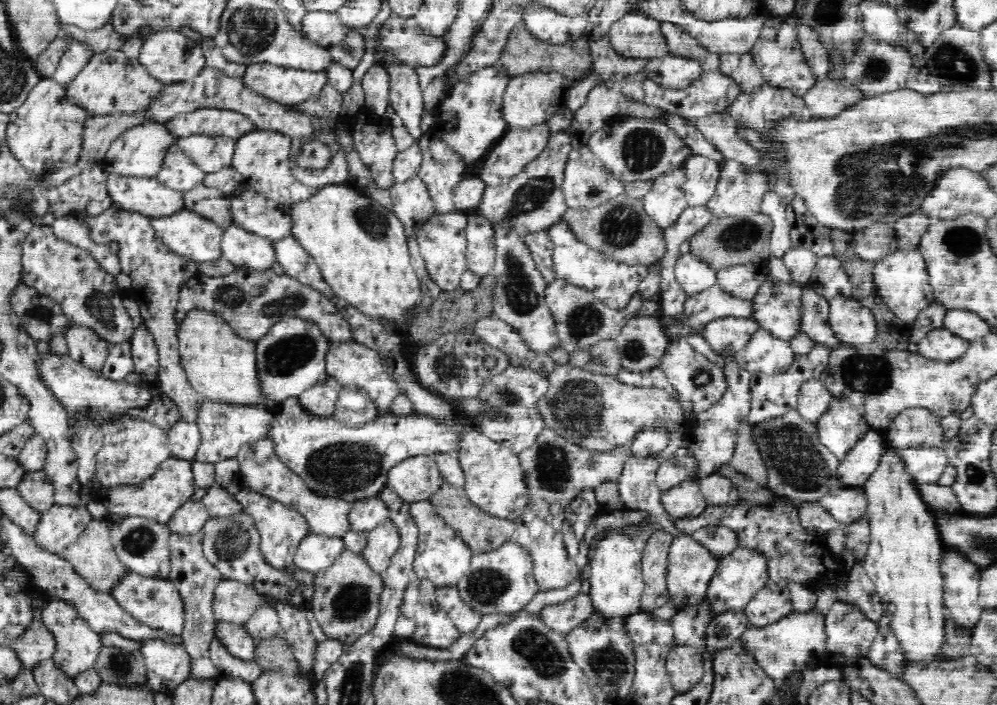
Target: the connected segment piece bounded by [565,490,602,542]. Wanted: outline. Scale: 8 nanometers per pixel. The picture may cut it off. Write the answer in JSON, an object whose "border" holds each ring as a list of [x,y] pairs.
{"border":[[[593,490],[582,491],[580,498],[565,508],[566,518],[570,521],[578,542],[584,538],[586,530],[601,511]]]}

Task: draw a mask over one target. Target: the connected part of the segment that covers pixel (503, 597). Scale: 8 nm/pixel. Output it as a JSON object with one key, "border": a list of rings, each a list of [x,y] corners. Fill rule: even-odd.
{"border":[[[514,540],[484,555],[473,555],[470,570],[459,580],[456,588],[462,602],[482,616],[517,613],[539,592],[530,555]]]}

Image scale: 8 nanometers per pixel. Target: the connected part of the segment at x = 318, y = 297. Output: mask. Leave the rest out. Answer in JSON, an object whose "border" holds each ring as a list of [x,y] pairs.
{"border":[[[238,267],[233,275],[211,277],[194,272],[179,288],[178,320],[191,309],[208,309],[218,313],[245,340],[258,341],[266,332],[284,318],[298,318],[314,323],[329,342],[351,342],[350,328],[340,312],[318,289],[306,286],[284,274],[276,274],[272,268],[256,270]]]}

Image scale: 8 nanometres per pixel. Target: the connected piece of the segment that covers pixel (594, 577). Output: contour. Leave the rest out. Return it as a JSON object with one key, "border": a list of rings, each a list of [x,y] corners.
{"border":[[[616,532],[610,534],[605,539],[602,539],[598,544],[591,560],[591,576],[589,577],[590,604],[594,607],[594,612],[600,612],[604,618],[604,624],[608,626],[622,622],[625,626],[625,620],[633,614],[641,612],[642,594],[645,590],[645,585],[642,580],[641,560],[642,546],[644,540],[650,536],[650,532],[642,532],[640,536],[617,536]]]}

